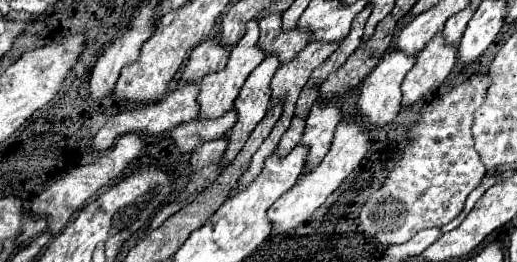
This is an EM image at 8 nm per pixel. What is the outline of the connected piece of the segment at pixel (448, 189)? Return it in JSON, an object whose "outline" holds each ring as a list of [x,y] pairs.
{"outline":[[[475,75],[471,81],[429,103],[419,123],[409,129],[411,143],[403,151],[401,161],[359,213],[361,229],[377,243],[405,243],[417,231],[445,225],[461,213],[467,195],[485,175],[485,165],[481,165],[481,157],[477,157],[473,147],[471,125],[487,85],[487,75]]]}

